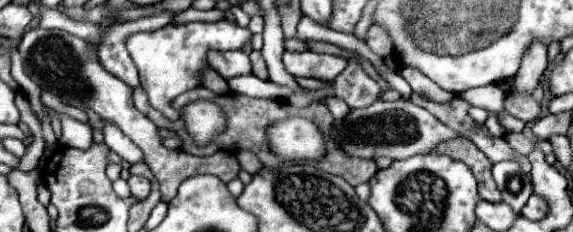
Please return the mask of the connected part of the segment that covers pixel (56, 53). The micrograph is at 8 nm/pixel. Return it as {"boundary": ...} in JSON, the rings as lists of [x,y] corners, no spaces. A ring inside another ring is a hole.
{"boundary":[[[36,26],[24,34],[18,50],[20,50],[22,62],[24,62],[24,72],[42,90],[48,88],[48,92],[56,94],[62,104],[70,104],[76,108],[90,108],[104,122],[118,126],[144,152],[146,164],[150,166],[152,174],[156,176],[156,180],[160,184],[162,202],[172,200],[178,190],[178,184],[182,184],[186,178],[190,178],[194,174],[214,174],[222,182],[230,182],[238,176],[240,164],[228,152],[218,152],[210,158],[198,158],[198,156],[190,156],[180,150],[166,148],[162,144],[156,124],[134,108],[132,88],[128,84],[124,84],[122,80],[118,80],[116,76],[112,76],[108,70],[104,70],[104,66],[100,64],[100,58],[92,56],[88,52],[90,48],[88,48],[86,40],[82,40],[74,34],[62,32],[62,30],[44,30],[44,28]]]}

